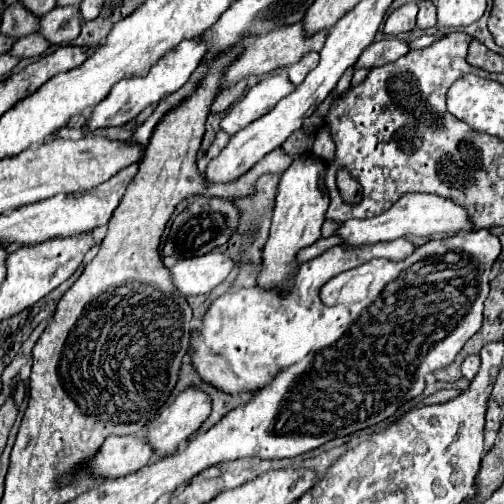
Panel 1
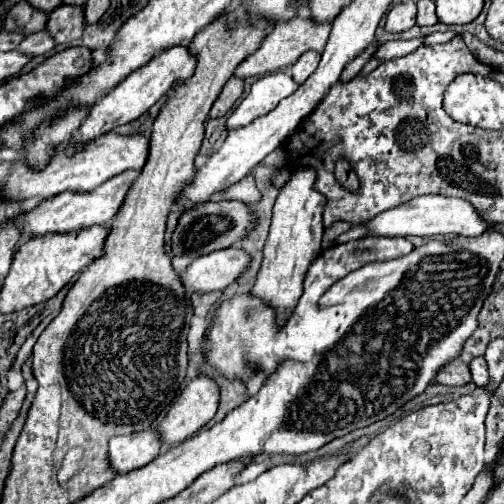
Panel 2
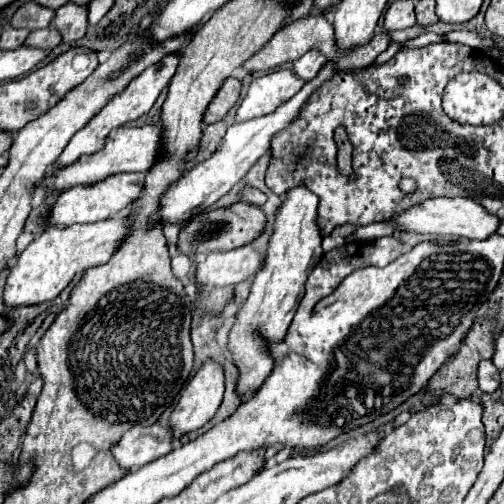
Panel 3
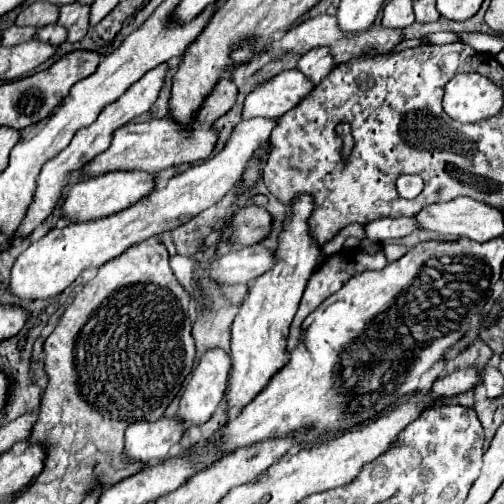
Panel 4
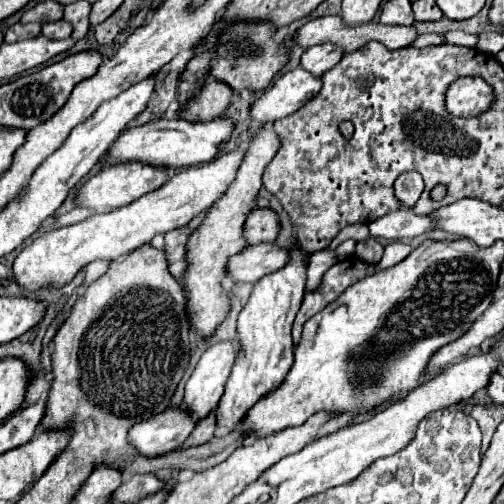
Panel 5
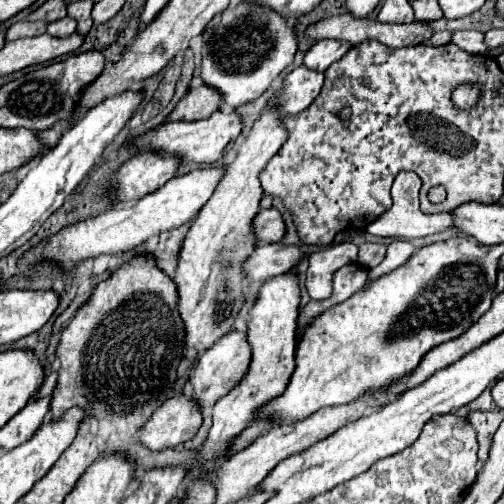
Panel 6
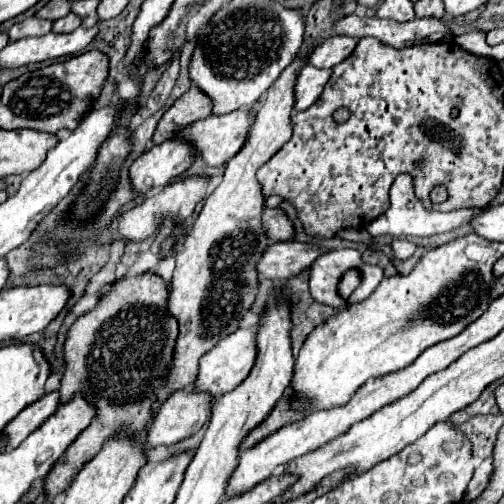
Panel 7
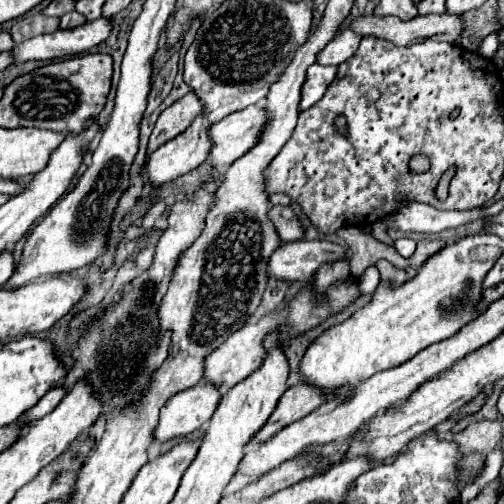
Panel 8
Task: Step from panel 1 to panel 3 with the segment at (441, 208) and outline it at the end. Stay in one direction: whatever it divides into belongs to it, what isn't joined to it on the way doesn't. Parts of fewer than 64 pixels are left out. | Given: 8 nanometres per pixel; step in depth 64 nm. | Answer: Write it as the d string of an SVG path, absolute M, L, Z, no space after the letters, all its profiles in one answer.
M430 198L422 204L412 206L404 214L392 218L402 232L418 232L418 234L442 234L442 236L464 236L474 240L484 240L492 236L498 226L500 218L486 212L486 208L470 198Z

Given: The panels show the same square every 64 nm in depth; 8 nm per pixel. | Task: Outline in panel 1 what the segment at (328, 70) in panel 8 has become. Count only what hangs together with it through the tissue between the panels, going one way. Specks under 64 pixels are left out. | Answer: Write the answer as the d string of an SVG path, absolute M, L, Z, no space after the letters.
M272 74L270 78L260 80L244 94L244 98L240 102L236 102L226 112L226 116L220 124L222 130L228 134L236 134L250 122L254 122L254 120L262 118L266 112L270 112L278 104L278 100L288 96L290 92L294 92L294 88L296 86L292 86L292 82L282 74Z

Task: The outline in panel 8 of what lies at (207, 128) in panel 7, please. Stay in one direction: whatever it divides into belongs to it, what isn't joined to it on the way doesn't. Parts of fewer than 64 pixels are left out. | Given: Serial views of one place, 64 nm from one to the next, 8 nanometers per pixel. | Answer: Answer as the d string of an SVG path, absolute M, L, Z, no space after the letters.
M254 104L214 124L210 128L210 140L214 142L210 152L212 166L220 172L226 172L234 160L244 156L244 152L260 142L260 132L264 130L266 122L268 112L264 112L264 106Z

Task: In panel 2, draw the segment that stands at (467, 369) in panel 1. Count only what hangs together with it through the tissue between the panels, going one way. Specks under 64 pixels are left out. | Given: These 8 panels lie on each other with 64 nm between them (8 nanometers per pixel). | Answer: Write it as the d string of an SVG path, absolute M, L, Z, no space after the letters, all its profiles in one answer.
M474 358L472 364L470 364L470 370L472 370L472 382L480 388L488 386L490 382L490 374L488 374L488 364L484 358Z

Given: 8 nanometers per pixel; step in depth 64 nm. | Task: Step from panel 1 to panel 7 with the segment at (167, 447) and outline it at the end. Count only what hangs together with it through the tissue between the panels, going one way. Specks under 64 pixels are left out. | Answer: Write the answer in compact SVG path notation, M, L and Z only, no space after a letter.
M258 326L238 328L234 334L220 340L220 344L216 344L210 352L206 352L200 360L200 374L196 380L196 388L202 392L210 392L214 398L222 396L224 392L234 390L250 374L250 370L254 366L254 360L258 354L256 332L258 332Z

